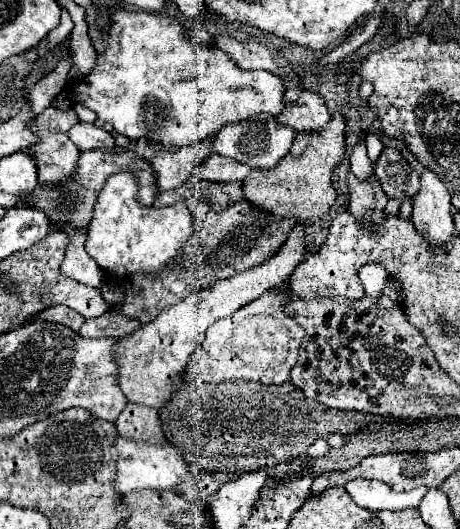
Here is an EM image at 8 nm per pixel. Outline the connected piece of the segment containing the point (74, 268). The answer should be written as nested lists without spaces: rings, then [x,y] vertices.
[[[63,224],[61,228],[69,234],[65,258],[63,258],[63,264],[59,266],[61,274],[67,278],[73,278],[85,286],[101,288],[103,272],[95,264],[95,260],[91,256],[87,256],[85,248],[83,248],[85,238],[87,238],[87,228],[85,226],[71,226],[71,224]]]

